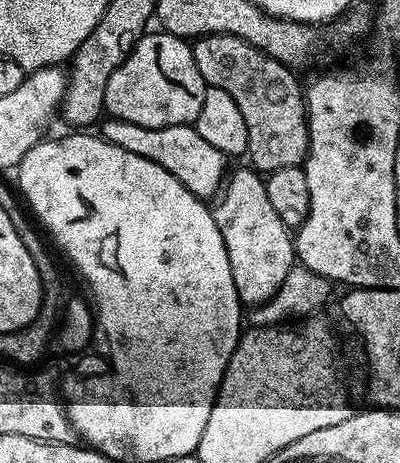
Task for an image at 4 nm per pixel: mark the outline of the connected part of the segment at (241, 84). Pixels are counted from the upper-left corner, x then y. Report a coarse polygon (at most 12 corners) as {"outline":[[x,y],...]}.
{"outline":[[231,34],[191,47],[227,90],[262,174],[304,165],[309,118],[294,69]]}

